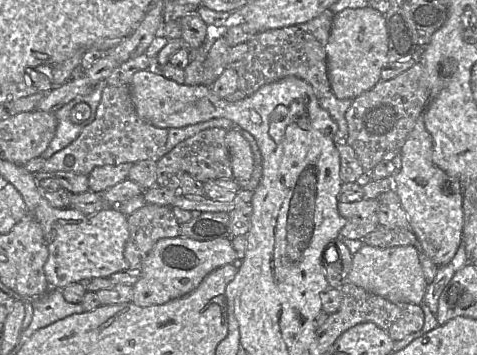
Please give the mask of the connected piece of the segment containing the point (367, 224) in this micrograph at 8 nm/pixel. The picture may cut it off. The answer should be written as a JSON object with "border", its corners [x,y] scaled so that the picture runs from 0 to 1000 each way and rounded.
{"border":[[[761,558],[744,569],[711,566],[706,586],[711,603],[725,620],[711,654],[713,670],[757,676],[790,637],[797,637],[790,561]]]}

